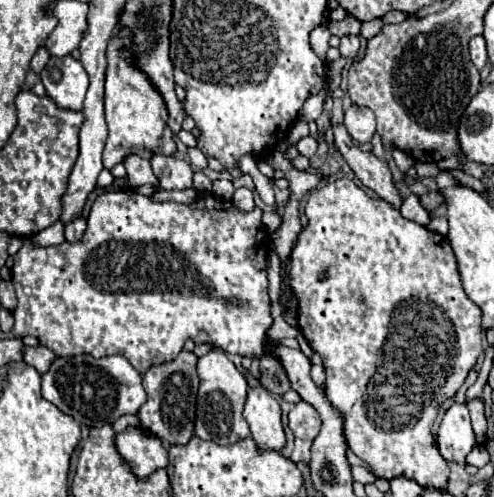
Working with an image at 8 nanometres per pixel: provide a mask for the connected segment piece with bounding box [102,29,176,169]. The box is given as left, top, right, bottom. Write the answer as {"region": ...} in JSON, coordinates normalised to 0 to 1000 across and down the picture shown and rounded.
{"region":[[[251,58],[235,66],[219,87],[219,135],[215,135],[215,191],[211,191],[211,223],[219,247],[219,280],[211,296],[211,336],[227,340],[247,328],[267,308],[243,308],[243,300],[300,300],[304,308],[352,312],[356,288],[352,268],[340,256],[340,223],[324,187],[308,175],[300,155],[279,143],[267,127],[267,107],[239,107],[239,95],[267,87],[263,62]]]}

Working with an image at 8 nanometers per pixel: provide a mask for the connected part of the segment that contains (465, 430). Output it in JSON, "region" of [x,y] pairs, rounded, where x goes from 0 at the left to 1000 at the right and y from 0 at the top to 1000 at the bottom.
{"region":[[[919,811],[887,863],[887,903],[903,928],[939,932],[943,915],[964,899],[951,855],[951,831],[939,811]]]}

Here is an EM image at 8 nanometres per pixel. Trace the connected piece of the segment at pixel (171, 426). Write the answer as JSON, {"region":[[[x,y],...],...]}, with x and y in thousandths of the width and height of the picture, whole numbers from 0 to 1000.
{"region":[[[364,706],[364,714],[328,734],[308,734],[291,763],[291,783],[300,807],[279,827],[283,855],[308,875],[324,879],[332,891],[381,891],[393,875],[393,827],[397,827],[397,791],[401,791],[401,755],[397,755],[401,718],[389,706]]]}

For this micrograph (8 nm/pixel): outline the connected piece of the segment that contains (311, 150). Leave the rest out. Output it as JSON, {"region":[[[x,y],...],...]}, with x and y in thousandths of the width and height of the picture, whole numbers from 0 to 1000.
{"region":[[[623,272],[623,276],[615,276],[615,280],[607,280],[603,284],[603,304],[611,308],[611,312],[619,312],[619,316],[632,316],[636,308],[640,308],[640,296],[644,296],[644,284],[632,276],[632,272]]]}

